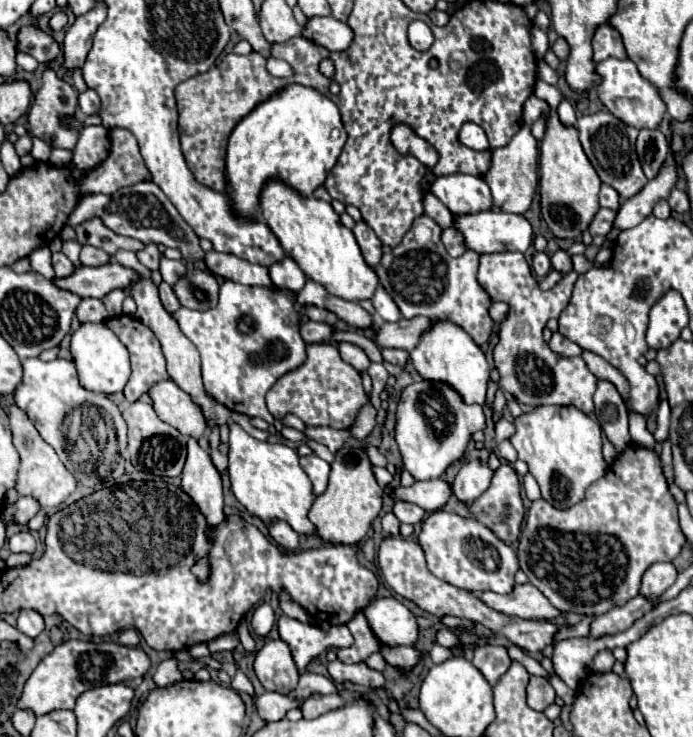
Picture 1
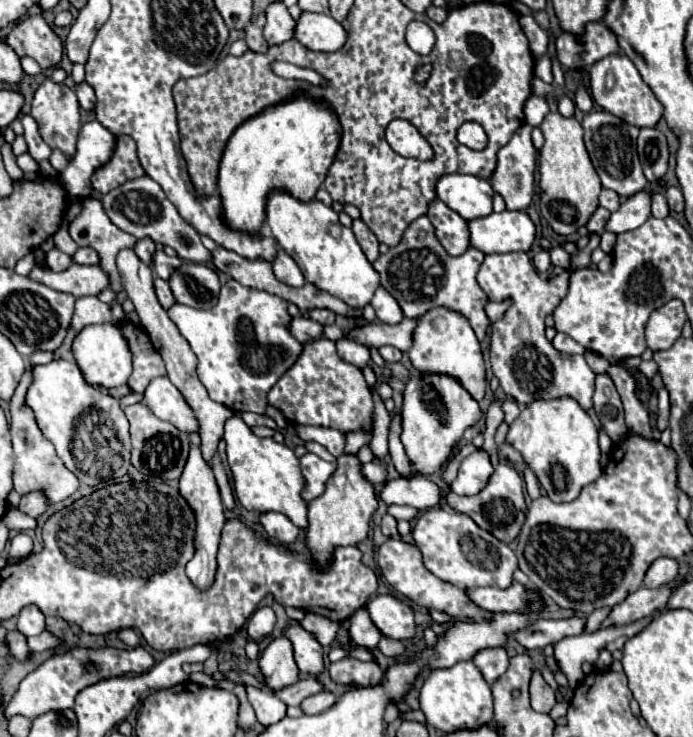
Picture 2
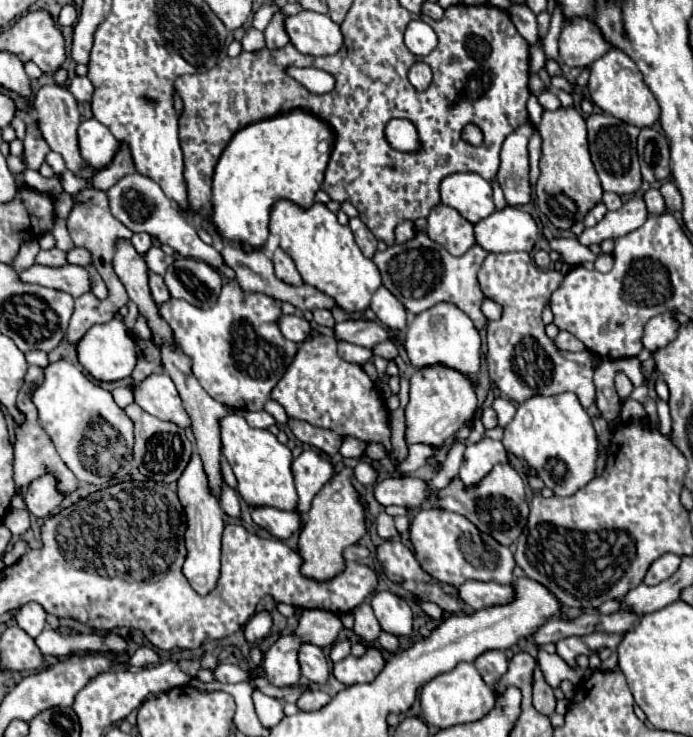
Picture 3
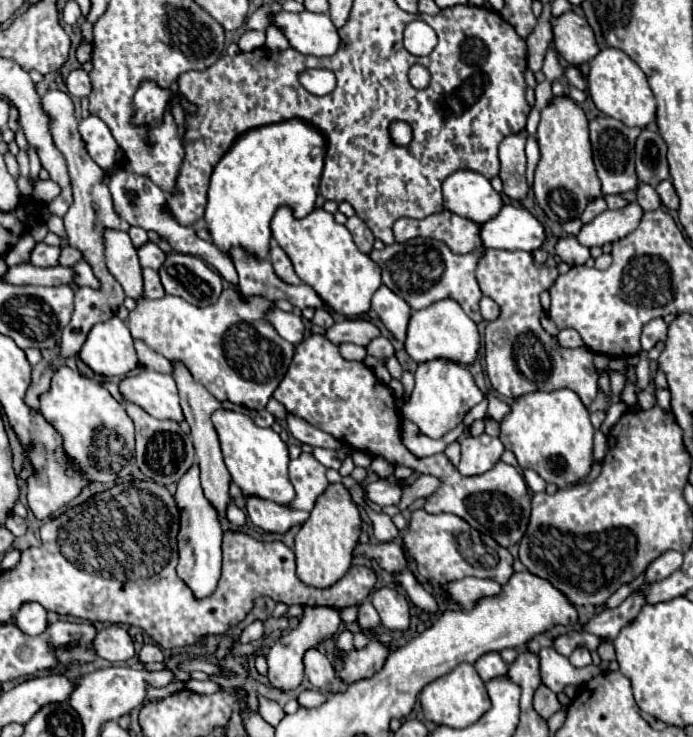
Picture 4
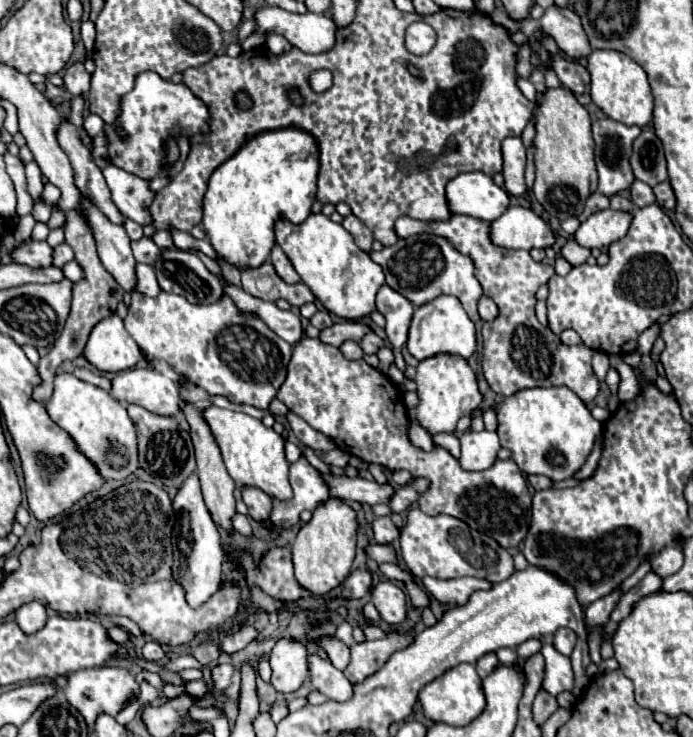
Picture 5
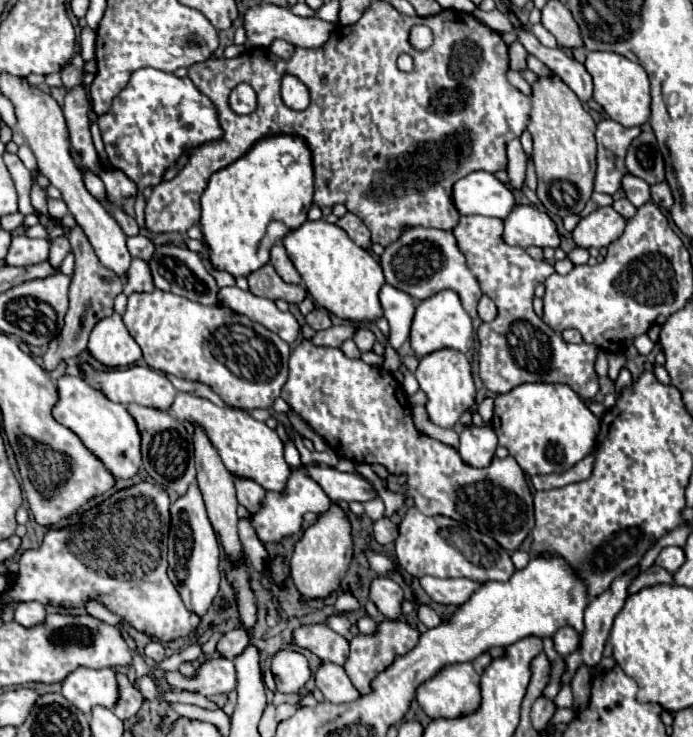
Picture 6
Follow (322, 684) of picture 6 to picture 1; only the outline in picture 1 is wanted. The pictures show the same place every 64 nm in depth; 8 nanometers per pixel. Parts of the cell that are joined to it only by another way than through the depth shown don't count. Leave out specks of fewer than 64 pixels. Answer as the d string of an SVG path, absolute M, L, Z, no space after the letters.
M284 614L278 620L278 634L280 640L284 640L290 646L292 658L300 672L304 672L308 662L316 658L320 652L330 648L347 648L354 644L354 638L350 636L350 630L345 624L322 630L318 626L294 620Z

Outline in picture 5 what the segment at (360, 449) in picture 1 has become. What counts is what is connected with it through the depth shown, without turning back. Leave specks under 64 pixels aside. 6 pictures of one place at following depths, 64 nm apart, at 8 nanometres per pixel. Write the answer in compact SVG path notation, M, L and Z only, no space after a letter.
M330 496L324 504L320 504L312 512L312 520L300 528L292 544L296 580L316 596L324 596L340 586L340 582L350 574L356 552L356 530L356 512L344 500L336 500L334 496Z

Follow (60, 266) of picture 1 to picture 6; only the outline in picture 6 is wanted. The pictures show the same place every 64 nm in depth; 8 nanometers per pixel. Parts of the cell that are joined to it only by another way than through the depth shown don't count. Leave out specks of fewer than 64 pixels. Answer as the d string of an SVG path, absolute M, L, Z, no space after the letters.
M18 236L12 240L10 252L6 256L6 264L10 266L32 266L48 260L48 240L36 240L28 236Z

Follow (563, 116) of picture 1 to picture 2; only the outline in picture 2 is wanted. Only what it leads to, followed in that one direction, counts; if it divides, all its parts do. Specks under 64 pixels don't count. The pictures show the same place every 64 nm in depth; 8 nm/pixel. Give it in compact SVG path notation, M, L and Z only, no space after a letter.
M562 96L562 98L558 100L557 109L564 118L572 118L574 112L576 112L576 106L574 106L574 102L572 102L568 96Z

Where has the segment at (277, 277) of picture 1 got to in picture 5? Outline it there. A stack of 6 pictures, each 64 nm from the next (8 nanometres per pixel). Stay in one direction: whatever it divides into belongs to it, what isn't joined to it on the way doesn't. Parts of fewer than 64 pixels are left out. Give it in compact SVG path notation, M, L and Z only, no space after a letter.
M274 246L274 248L272 248L270 262L272 262L272 266L276 268L278 276L280 276L286 284L298 284L298 282L300 282L298 272L294 270L292 262L288 260L288 256L282 252L282 248L280 248L280 246Z

